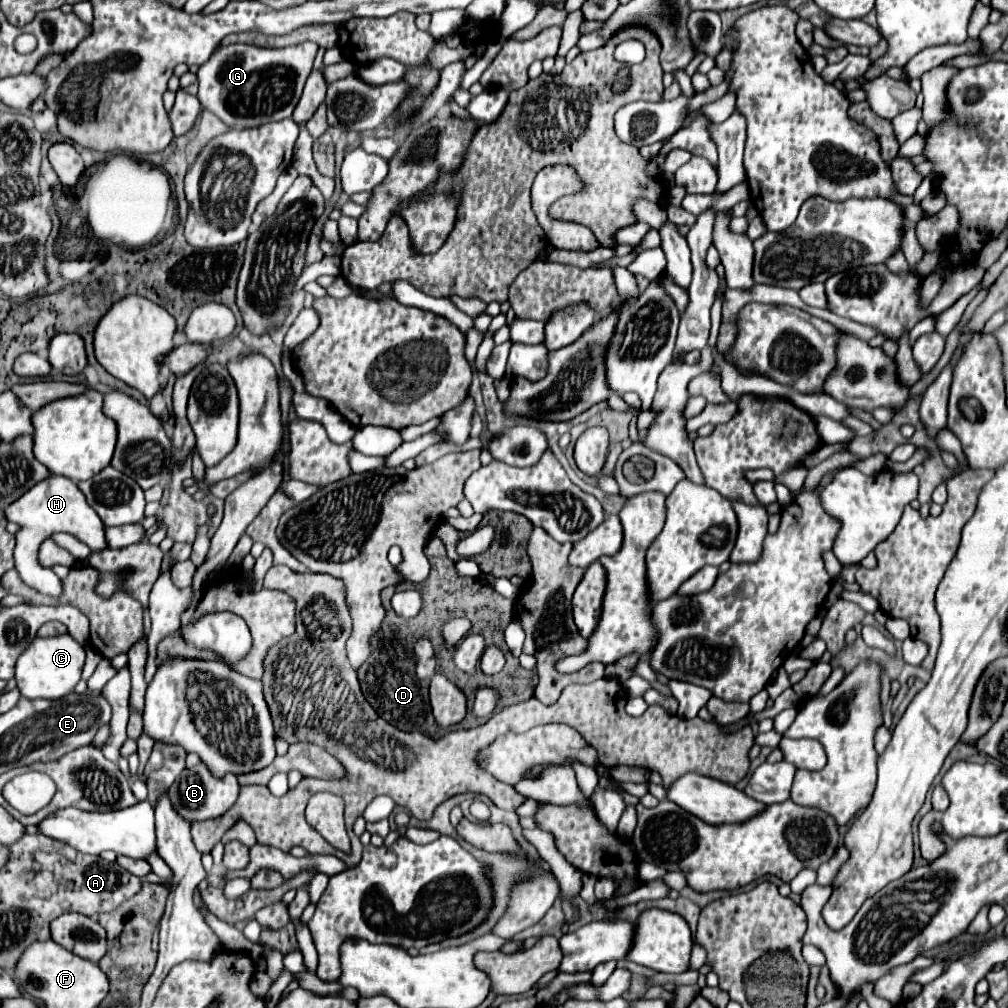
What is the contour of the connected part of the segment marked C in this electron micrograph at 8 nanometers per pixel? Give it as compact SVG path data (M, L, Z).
M58 635L48 639L36 637L16 663L16 687L26 699L62 699L72 693L76 683L82 679L84 661L86 645L76 643L70 635Z

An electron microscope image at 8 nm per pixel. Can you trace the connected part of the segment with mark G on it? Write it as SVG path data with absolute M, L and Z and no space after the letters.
M300 43L284 49L260 49L252 45L228 45L216 51L198 71L198 101L230 129L246 129L292 115L304 83L312 71L316 43Z

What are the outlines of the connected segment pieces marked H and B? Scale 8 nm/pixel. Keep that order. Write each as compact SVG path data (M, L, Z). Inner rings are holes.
M48 477L40 483L36 483L36 487L32 487L28 493L24 493L20 499L16 499L12 505L6 507L6 517L8 521L18 523L22 529L16 533L16 551L14 551L14 559L16 559L16 571L20 575L20 579L36 589L42 595L50 595L50 597L60 597L62 595L62 581L54 571L42 571L42 567L38 565L38 545L42 539L46 539L48 535L56 533L56 531L64 531L74 535L76 539L80 539L82 543L90 545L94 553L100 553L104 549L108 549L108 541L106 541L106 527L102 523L102 519L98 517L98 513L88 505L84 493L80 491L80 487L70 481L68 477Z
M198 763L194 767L184 769L184 773L180 773L180 777L172 783L172 789L170 789L172 805L176 805L176 811L190 821L218 817L218 813L224 813L226 809L230 809L230 805L236 801L236 797L238 797L236 777L232 773L226 773L224 777L218 779L210 773L206 763Z

